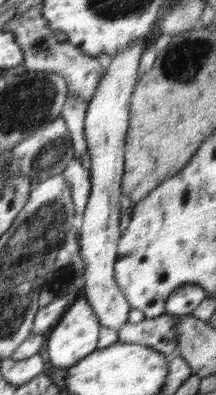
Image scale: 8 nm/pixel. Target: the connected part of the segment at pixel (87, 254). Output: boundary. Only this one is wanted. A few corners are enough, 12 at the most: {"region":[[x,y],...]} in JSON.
{"region":[[142,44],[110,57],[87,104],[84,298],[116,332],[120,180]]}

